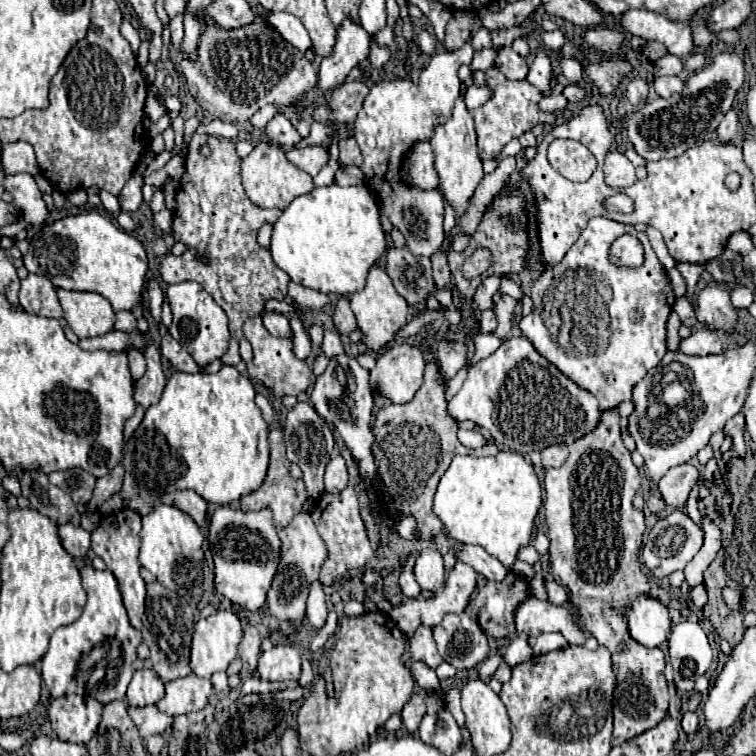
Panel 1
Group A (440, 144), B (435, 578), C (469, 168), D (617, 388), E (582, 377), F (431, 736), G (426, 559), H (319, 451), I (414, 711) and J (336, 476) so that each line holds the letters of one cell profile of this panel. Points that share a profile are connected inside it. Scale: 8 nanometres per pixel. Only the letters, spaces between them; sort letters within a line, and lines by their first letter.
A C
B G
D E
F
H
I
J

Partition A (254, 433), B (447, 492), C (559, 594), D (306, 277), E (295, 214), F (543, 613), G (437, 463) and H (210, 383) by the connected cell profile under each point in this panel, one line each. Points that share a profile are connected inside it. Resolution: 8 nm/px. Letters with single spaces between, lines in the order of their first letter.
A H
B
C
D E
F
G

